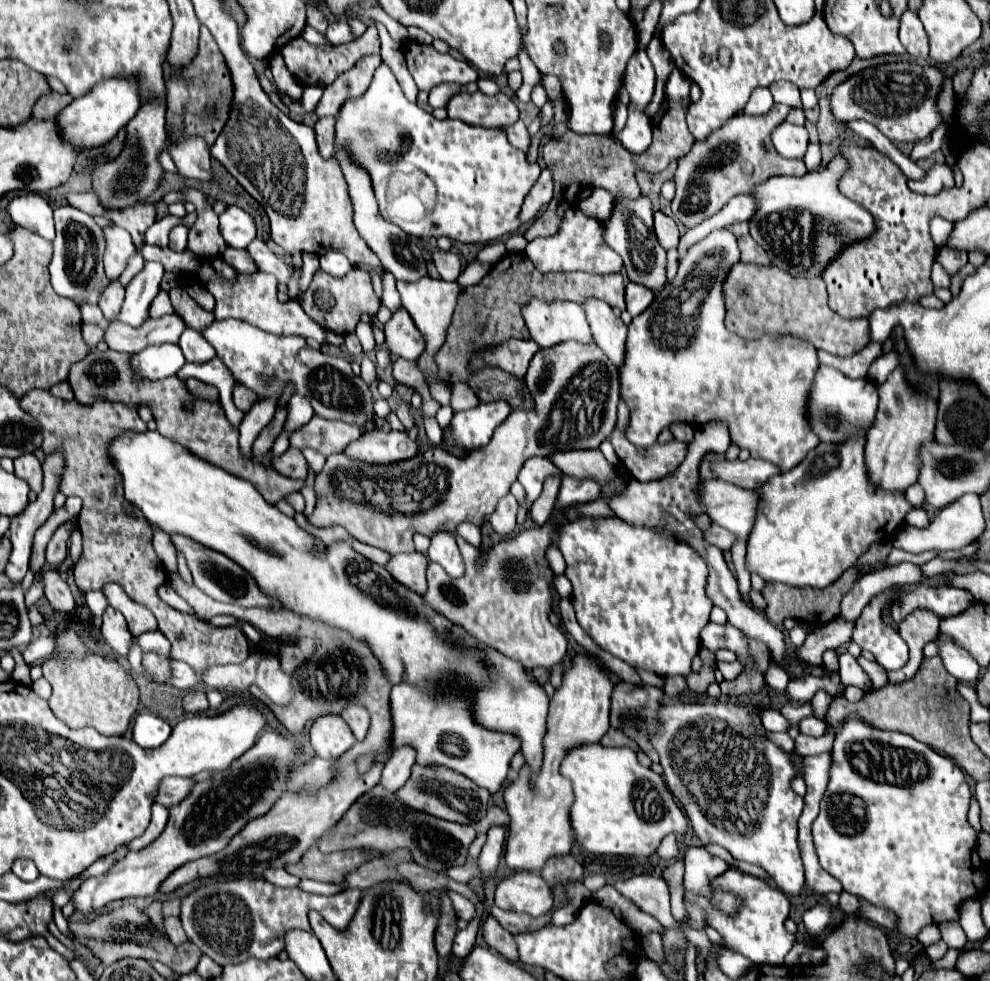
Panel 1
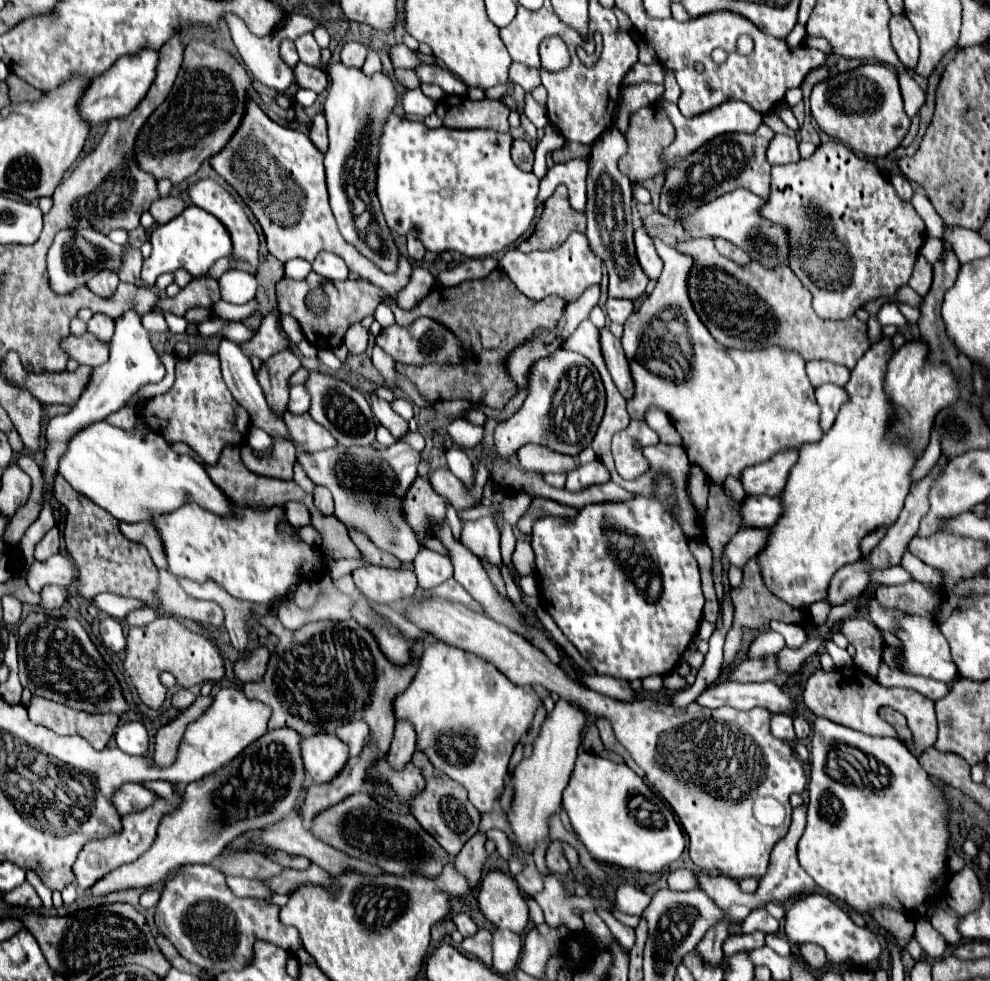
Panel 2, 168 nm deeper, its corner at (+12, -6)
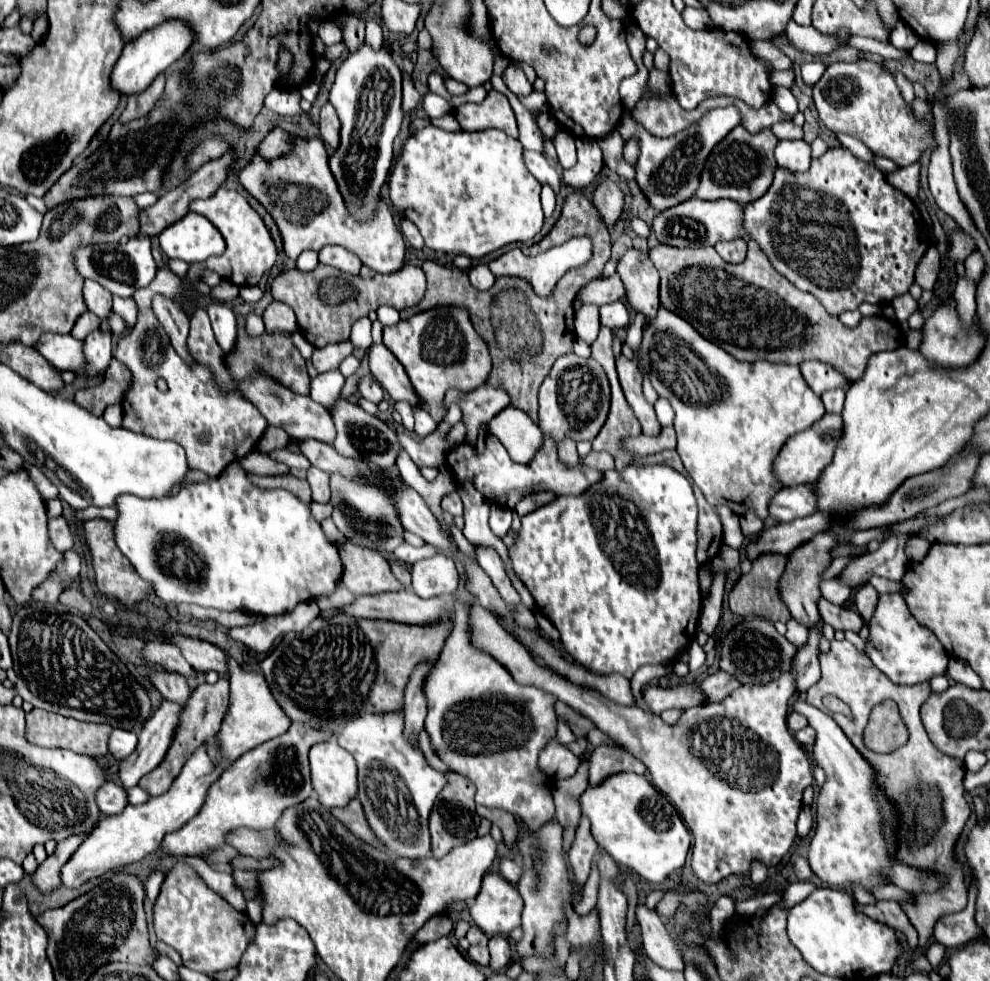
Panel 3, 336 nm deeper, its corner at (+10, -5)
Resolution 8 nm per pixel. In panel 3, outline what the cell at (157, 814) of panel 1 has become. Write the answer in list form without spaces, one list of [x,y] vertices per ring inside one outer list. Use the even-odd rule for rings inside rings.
[[[206,745],[198,747],[198,751],[194,751],[194,755],[186,761],[180,775],[174,779],[174,783],[164,795],[150,797],[142,805],[128,805],[120,815],[104,817],[62,867],[62,883],[66,887],[78,889],[90,879],[102,877],[112,869],[122,869],[154,853],[166,833],[178,831],[182,825],[188,823],[188,819],[192,819],[198,813],[210,783],[214,783],[220,777],[222,769],[222,763],[214,765],[210,761],[210,757],[206,755]]]

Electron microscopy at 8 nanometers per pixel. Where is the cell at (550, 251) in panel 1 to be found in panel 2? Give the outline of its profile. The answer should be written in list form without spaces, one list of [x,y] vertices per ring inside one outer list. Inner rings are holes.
[[[572,232],[568,240],[556,250],[524,254],[518,248],[512,248],[498,260],[498,266],[508,274],[508,278],[516,284],[516,288],[530,300],[544,300],[548,296],[558,296],[566,304],[572,304],[582,296],[582,292],[588,286],[598,284],[602,278],[602,260],[590,250],[588,238],[582,232]]]

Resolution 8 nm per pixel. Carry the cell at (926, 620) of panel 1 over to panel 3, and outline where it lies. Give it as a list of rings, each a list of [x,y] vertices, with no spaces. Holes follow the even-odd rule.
[[[870,585],[858,587],[854,601],[856,601],[858,613],[862,615],[862,619],[870,621],[872,615],[874,615],[874,611],[876,611],[876,603],[878,603],[878,593],[874,591],[874,587],[870,587]]]

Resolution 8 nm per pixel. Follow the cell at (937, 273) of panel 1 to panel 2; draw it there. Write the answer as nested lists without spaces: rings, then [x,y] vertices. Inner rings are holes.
[[[918,256],[914,272],[910,276],[910,288],[914,288],[920,296],[924,296],[932,284],[932,266],[928,260],[924,260],[924,256]]]

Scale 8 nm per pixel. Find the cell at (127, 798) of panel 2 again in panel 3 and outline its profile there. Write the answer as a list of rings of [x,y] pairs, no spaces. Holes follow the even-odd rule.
[[[104,783],[96,793],[96,803],[104,815],[120,815],[128,805],[128,791],[116,783]]]

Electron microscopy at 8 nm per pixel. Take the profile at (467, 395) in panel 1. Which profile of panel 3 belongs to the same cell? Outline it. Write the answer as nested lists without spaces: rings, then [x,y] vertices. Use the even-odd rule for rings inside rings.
[[[506,407],[488,423],[488,431],[502,441],[506,451],[516,463],[530,463],[530,459],[542,447],[542,431],[538,425],[520,409]]]

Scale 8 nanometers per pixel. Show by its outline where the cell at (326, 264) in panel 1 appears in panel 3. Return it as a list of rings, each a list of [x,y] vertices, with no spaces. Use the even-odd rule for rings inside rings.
[[[340,245],[322,247],[322,251],[318,253],[318,259],[320,259],[320,263],[336,267],[336,269],[340,269],[344,273],[350,273],[350,275],[358,275],[358,271],[362,267],[358,257],[352,255],[348,249],[340,247]]]

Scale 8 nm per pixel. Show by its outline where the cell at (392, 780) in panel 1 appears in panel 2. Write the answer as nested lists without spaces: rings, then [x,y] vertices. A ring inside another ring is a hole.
[[[398,720],[394,740],[388,750],[388,762],[394,768],[402,768],[406,762],[412,760],[414,750],[416,750],[416,732],[414,732],[412,722]]]

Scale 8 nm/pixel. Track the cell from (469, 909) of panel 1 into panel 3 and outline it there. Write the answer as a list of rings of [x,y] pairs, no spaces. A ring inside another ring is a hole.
[[[470,927],[470,931],[468,931],[468,935],[466,935],[466,939],[468,939],[468,943],[470,945],[486,945],[488,943],[488,937],[486,937],[486,933],[484,931],[480,931],[478,927]]]

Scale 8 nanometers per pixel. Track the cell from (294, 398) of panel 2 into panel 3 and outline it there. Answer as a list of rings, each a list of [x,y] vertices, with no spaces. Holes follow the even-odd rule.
[[[338,369],[320,373],[310,381],[310,399],[322,403],[324,407],[330,407],[336,395],[340,393],[342,385],[344,385],[344,375]]]

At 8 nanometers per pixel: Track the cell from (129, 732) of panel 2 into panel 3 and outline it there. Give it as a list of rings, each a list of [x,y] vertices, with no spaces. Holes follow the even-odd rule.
[[[114,729],[108,741],[108,749],[116,759],[126,759],[134,749],[136,749],[136,733],[124,731],[124,729]]]

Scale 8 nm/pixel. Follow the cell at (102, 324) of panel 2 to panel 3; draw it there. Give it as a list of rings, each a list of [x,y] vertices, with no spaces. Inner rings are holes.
[[[96,329],[84,341],[84,355],[86,355],[86,371],[76,371],[80,375],[104,375],[112,359],[112,333]]]

